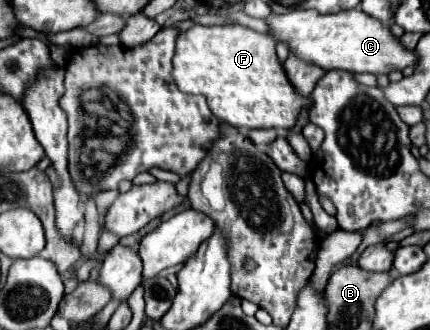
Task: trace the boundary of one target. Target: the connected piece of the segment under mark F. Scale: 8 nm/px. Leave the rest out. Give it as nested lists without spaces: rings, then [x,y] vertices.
[[[195,25],[183,31],[177,39],[177,51],[173,57],[173,77],[183,93],[205,95],[213,115],[223,123],[229,123],[239,129],[269,129],[269,127],[291,129],[295,127],[299,113],[303,109],[309,109],[311,105],[309,97],[295,93],[295,87],[291,85],[275,53],[275,41],[271,41],[271,35],[257,33],[243,25],[221,25],[221,27]]]

